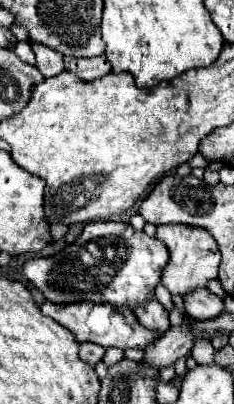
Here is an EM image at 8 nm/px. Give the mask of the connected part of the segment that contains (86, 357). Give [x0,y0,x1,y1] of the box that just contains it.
[79,344,105,366]

